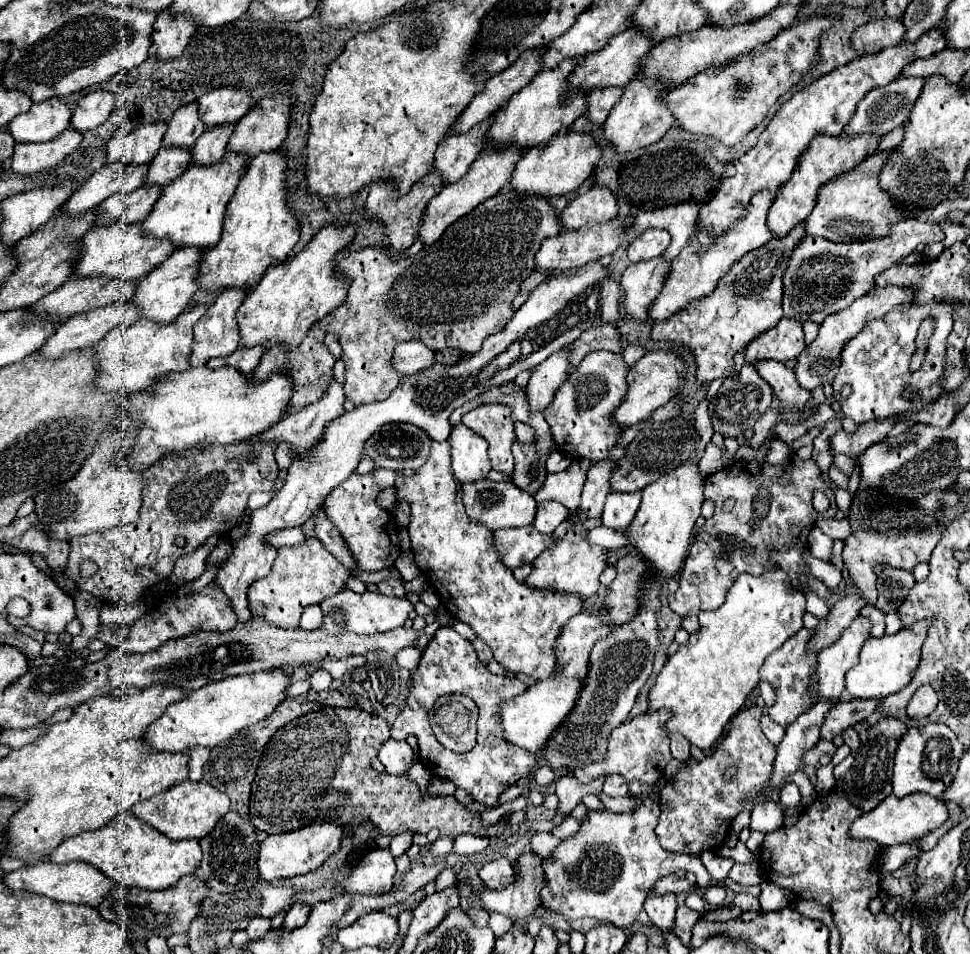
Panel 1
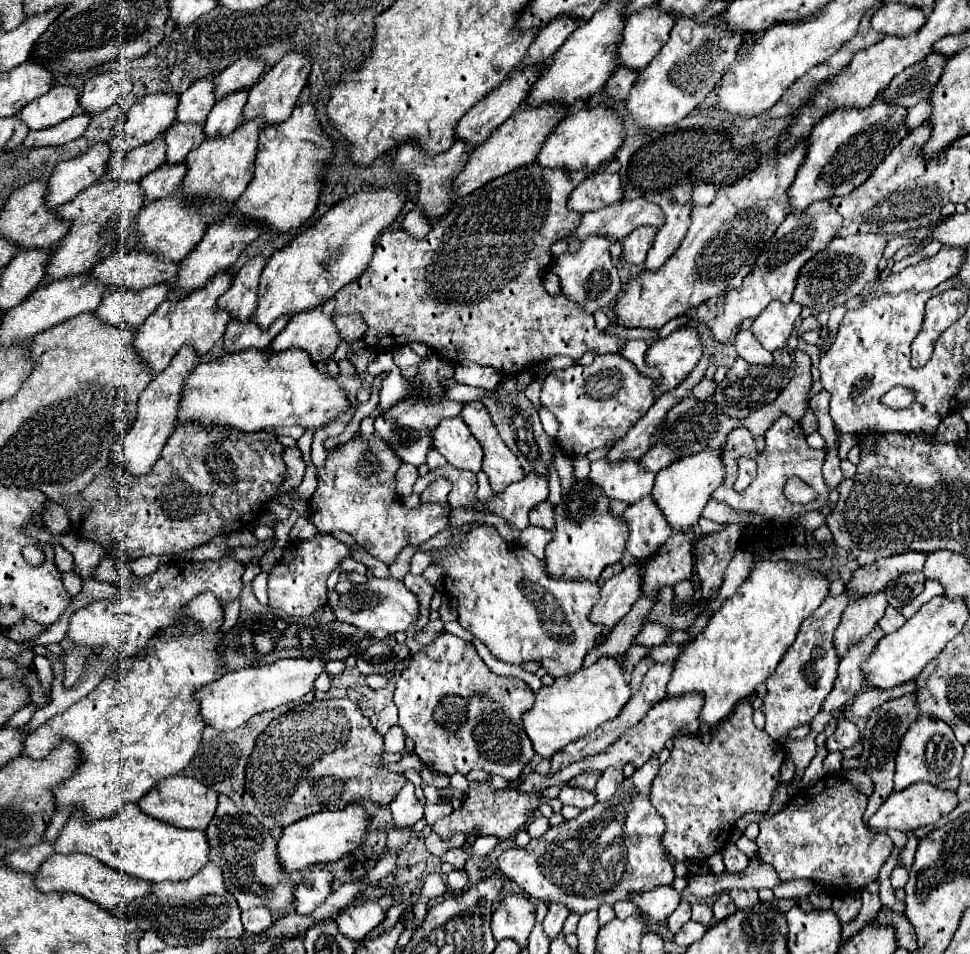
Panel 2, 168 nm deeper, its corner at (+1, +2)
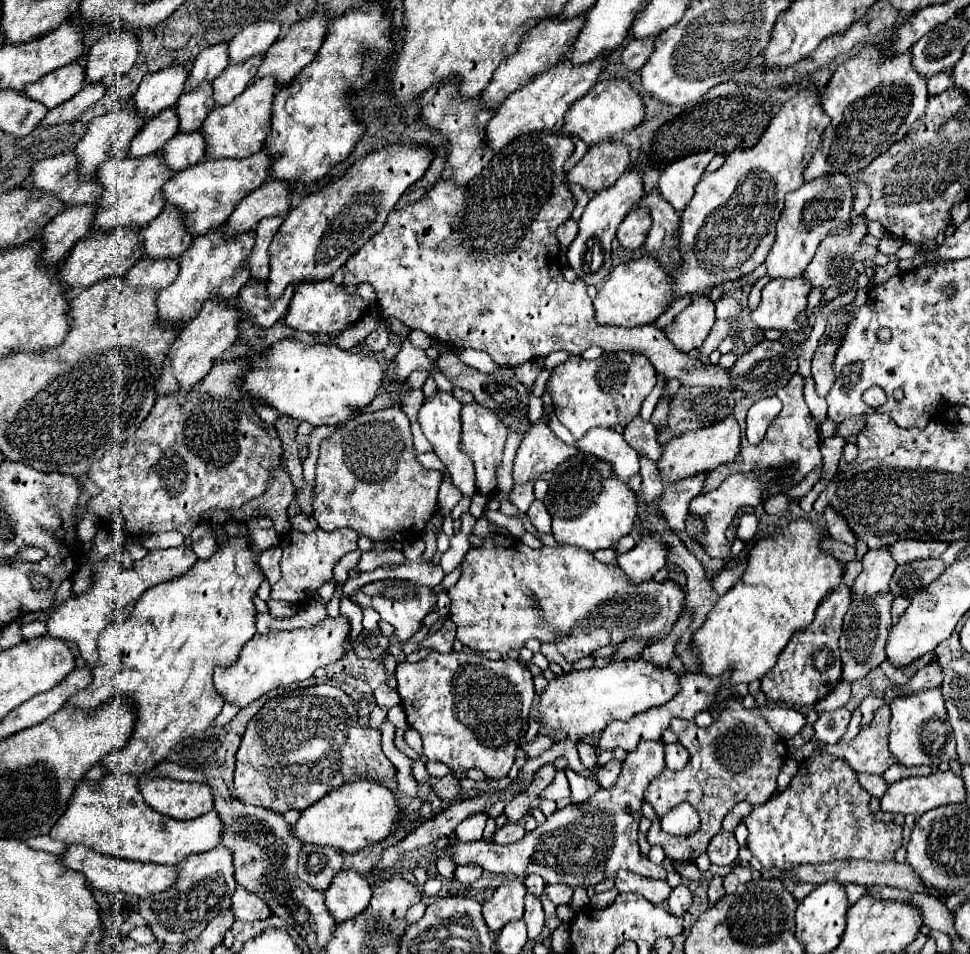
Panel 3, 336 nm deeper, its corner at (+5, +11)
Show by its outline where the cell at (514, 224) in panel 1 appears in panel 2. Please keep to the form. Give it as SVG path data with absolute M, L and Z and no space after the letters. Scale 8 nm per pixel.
M533 162L533 164L527 164L523 168L517 168L505 176L499 176L495 180L491 180L489 184L481 186L479 190L467 194L461 198L461 202L457 202L459 206L455 206L447 216L439 218L431 230L427 232L427 236L423 240L417 240L415 236L407 234L403 228L395 228L395 230L385 230L377 240L375 240L375 252L373 252L373 258L371 258L371 264L367 266L367 270L351 284L347 284L345 288L341 288L337 294L335 294L335 314L353 314L353 312L359 312L363 314L363 318L367 320L369 324L369 330L365 332L363 336L363 342L367 348L375 348L375 350L381 350L381 348L393 348L393 346L399 346L399 344L409 344L409 342L423 342L427 344L435 354L441 354L441 358L449 360L449 362L461 362L461 360L469 360L469 362L475 362L479 366L491 366L491 368L497 368L501 374L505 376L515 376L519 374L521 370L529 368L531 364L537 364L537 362L543 362L543 360L549 360L557 354L565 354L565 356L571 356L573 360L579 360L585 352L593 352L595 356L601 356L601 354L621 354L623 346L625 346L625 338L619 338L619 336L611 336L603 330L597 330L595 326L595 320L593 320L593 314L585 312L577 302L569 300L567 296L551 296L547 294L543 282L545 282L545 276L553 264L553 256L551 256L551 244L561 240L561 238L567 238L573 228L579 224L581 220L581 214L579 212L573 212L567 208L567 198L573 190L573 184L571 184L571 178L569 178L569 172L565 168L543 168L541 164Z

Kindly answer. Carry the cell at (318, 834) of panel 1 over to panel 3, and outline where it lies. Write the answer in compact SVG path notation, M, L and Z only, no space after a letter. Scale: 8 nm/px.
M355 781L327 793L319 803L307 807L293 825L293 835L303 843L335 847L343 853L355 853L367 845L381 843L395 833L399 821L395 795L379 781Z

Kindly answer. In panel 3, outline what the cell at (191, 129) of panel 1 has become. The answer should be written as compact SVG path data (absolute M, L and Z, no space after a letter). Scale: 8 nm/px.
M219 43L215 47L203 49L195 63L193 69L189 71L187 77L187 91L193 91L201 83L211 83L213 79L219 77L219 73L229 65L229 55L227 55L227 43Z

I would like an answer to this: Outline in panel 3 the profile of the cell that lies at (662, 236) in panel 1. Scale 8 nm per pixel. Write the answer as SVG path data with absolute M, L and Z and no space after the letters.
M635 209L631 213L627 213L627 217L621 221L619 229L617 229L617 239L625 249L641 249L647 235L651 229L651 217L649 213L643 209Z

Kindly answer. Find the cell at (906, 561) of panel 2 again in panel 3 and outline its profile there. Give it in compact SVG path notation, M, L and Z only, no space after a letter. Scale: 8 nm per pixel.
M897 541L889 547L889 555L895 565L905 565L917 559L939 559L939 555L947 549L943 541Z

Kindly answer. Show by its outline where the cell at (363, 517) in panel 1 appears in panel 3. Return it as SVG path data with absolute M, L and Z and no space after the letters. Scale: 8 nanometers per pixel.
M389 407L359 415L357 419L347 421L345 427L329 439L323 439L315 469L315 481L317 487L313 499L313 517L321 529L333 531L349 527L371 541L401 543L405 539L415 539L415 535L423 535L429 519L437 513L441 473L429 471L415 461L409 419L401 411L401 407Z

